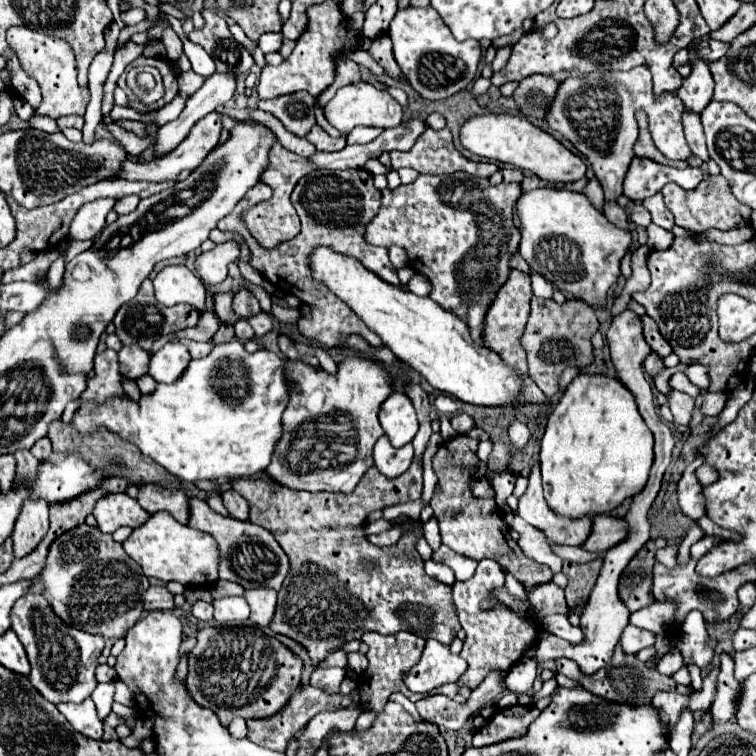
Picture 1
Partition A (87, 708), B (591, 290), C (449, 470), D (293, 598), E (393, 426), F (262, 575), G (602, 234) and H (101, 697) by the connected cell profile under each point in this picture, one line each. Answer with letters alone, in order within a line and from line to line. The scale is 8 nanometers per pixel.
A
B G
C
D
E
F
H

